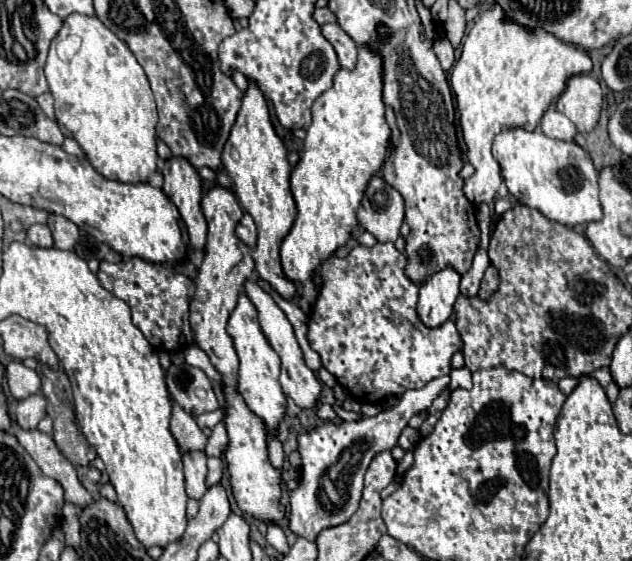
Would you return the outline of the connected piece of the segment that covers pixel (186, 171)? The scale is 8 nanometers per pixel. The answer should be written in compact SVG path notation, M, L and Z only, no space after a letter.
M171 157L163 165L163 193L175 203L189 233L189 245L203 251L207 243L207 223L201 213L201 177L187 159Z

